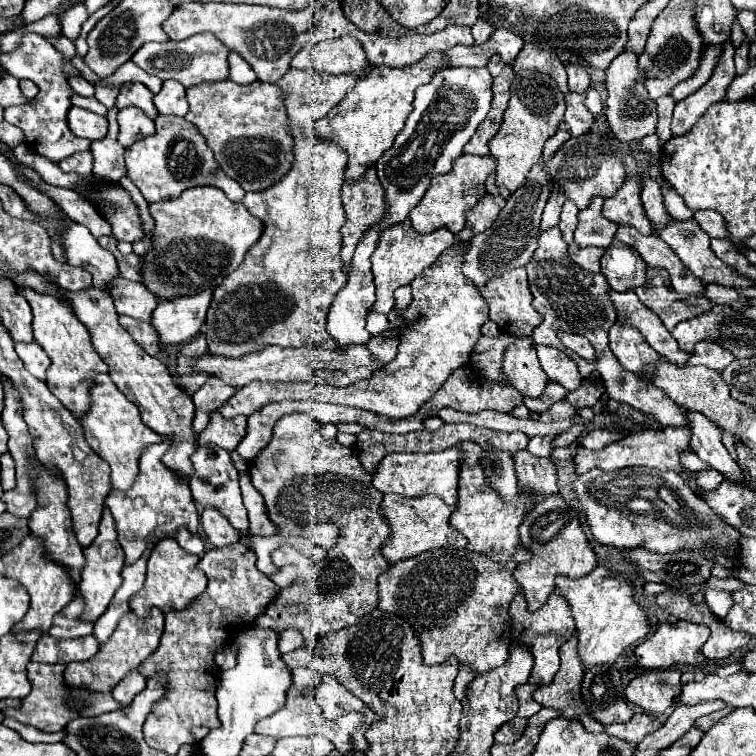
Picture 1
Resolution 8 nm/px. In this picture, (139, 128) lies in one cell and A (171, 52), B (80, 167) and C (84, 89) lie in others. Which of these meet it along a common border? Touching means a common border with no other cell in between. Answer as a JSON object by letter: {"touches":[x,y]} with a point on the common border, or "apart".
{"A":"apart","B":"apart","C":"apart"}

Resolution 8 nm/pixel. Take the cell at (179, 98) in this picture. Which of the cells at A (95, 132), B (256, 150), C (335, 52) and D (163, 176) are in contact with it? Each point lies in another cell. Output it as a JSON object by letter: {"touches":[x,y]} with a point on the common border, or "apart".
{"A":"apart","B":{"touches":[187,103]},"C":"apart","D":{"touches":[172,115]}}

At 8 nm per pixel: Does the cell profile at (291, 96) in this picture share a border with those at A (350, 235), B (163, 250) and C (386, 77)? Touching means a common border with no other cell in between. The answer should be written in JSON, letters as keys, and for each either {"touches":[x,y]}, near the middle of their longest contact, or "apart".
{"A":{"touches":[342,226]},"B":{"touches":[250,246]},"C":{"touches":[334,140]}}

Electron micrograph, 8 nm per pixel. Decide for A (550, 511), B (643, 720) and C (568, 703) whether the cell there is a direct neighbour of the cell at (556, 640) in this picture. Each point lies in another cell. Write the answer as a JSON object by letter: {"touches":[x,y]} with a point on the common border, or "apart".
{"A":{"touches":[527,603]},"B":"apart","C":{"touches":[559,661]}}

